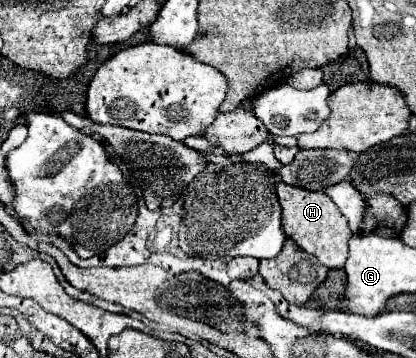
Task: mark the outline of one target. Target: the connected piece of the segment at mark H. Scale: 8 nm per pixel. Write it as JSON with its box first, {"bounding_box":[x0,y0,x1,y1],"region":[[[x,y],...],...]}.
{"bounding_box":[276,182,352,268],"region":[[[276,182],[276,194],[282,206],[282,226],[284,232],[298,248],[316,256],[326,268],[344,268],[348,256],[348,240],[352,236],[348,220],[340,214],[336,204],[324,192],[310,192],[298,186]]]}

